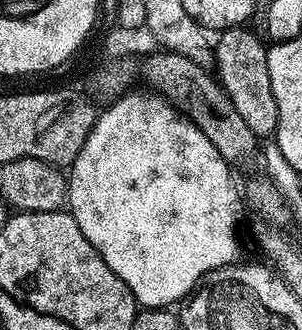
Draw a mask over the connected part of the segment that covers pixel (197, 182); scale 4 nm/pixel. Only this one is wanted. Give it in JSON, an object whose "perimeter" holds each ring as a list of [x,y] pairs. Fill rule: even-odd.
{"perimeter":[[[149,92],[128,93],[119,96],[115,105],[110,105],[103,113],[101,110],[97,114],[84,147],[74,156],[74,163],[68,169],[68,209],[74,214],[80,231],[84,231],[84,239],[88,239],[88,243],[96,247],[104,263],[108,263],[108,267],[112,267],[112,271],[116,271],[116,275],[124,279],[124,283],[132,291],[135,302],[148,309],[161,309],[173,306],[173,301],[181,302],[184,291],[193,289],[205,273],[233,266],[237,262],[234,260],[238,257],[238,189],[234,186],[233,175],[230,174],[231,162],[225,161],[220,151],[212,147],[208,135],[204,135],[200,127],[196,127],[178,109],[173,109],[161,95],[151,95]]]}

